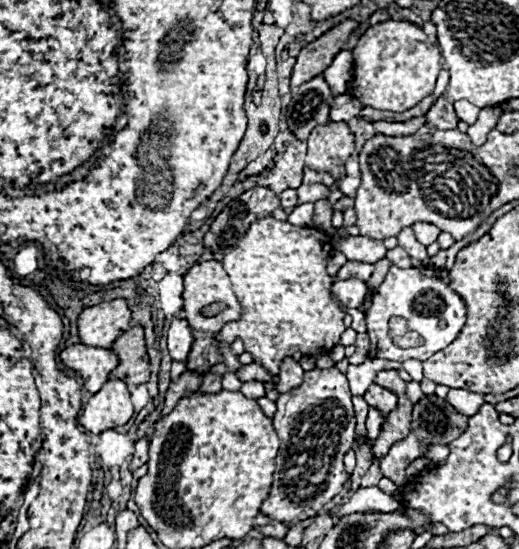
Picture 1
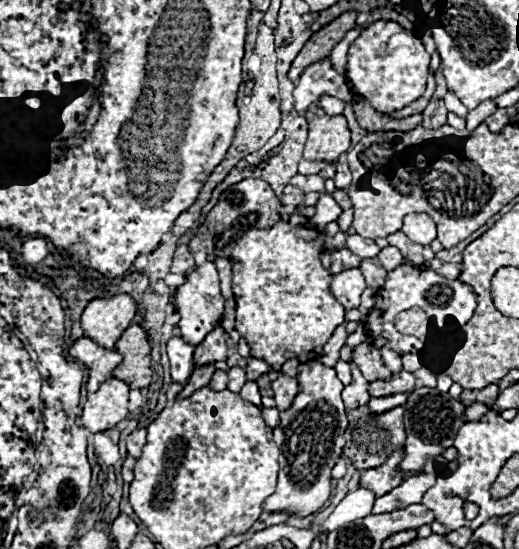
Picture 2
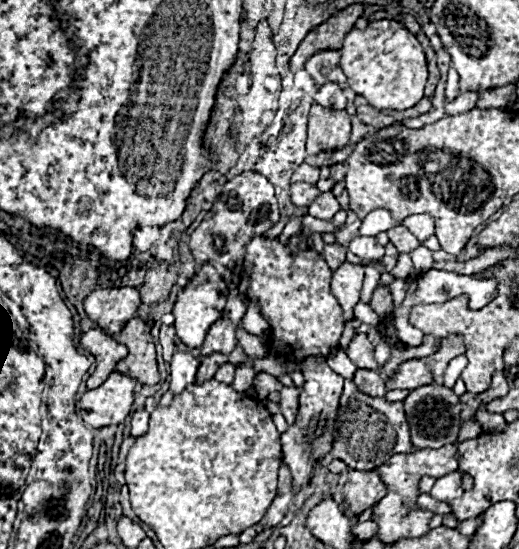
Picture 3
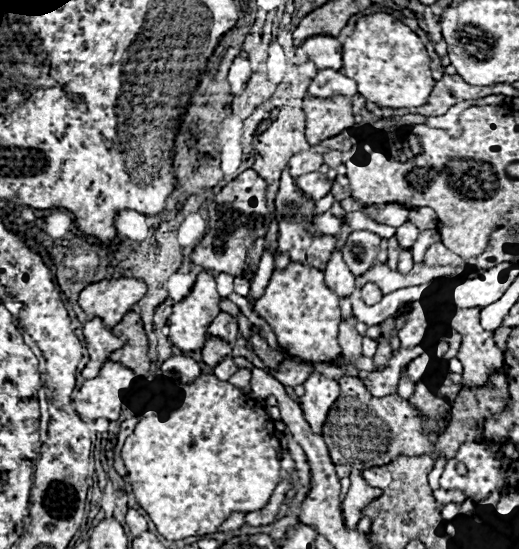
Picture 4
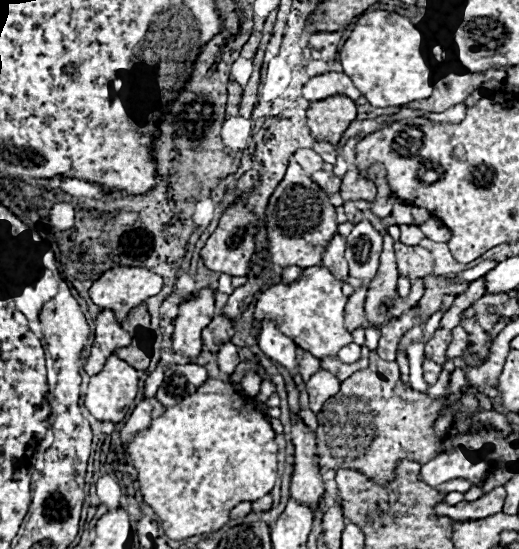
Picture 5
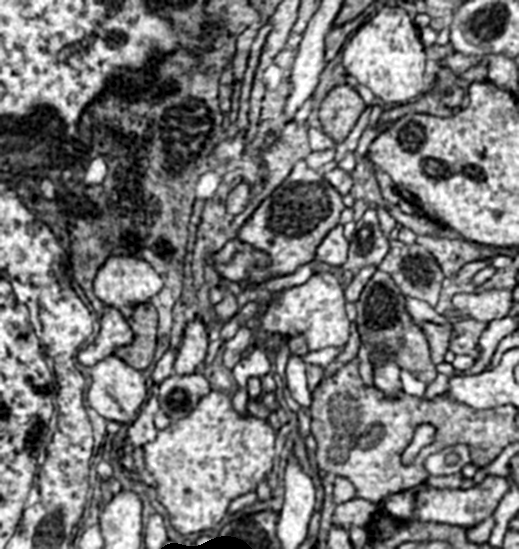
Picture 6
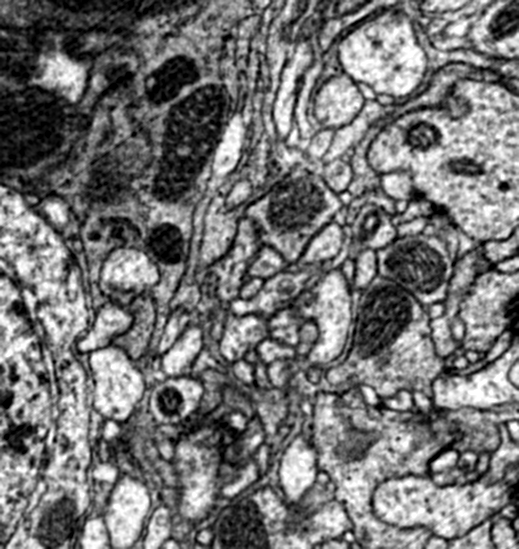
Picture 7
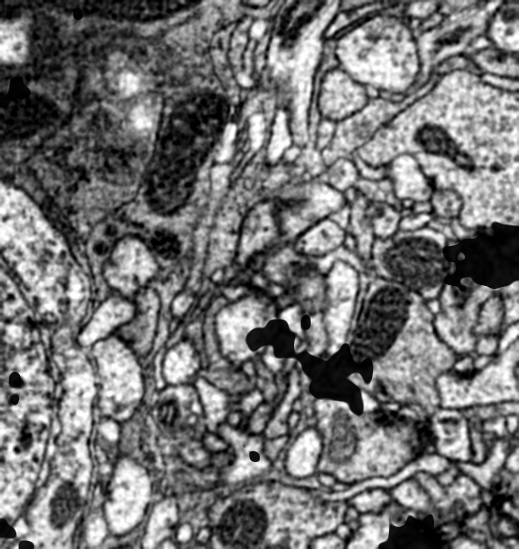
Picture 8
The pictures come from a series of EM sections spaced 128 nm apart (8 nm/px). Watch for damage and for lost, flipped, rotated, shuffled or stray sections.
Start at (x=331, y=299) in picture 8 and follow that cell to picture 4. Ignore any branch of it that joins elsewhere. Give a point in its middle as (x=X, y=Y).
(x=304, y=316)

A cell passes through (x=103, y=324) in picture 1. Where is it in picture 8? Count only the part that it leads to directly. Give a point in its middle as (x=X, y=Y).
(x=131, y=267)

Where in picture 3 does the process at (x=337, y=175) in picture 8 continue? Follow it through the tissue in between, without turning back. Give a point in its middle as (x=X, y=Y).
(x=302, y=195)

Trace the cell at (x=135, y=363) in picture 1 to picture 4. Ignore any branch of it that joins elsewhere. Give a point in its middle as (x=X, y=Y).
(x=135, y=355)

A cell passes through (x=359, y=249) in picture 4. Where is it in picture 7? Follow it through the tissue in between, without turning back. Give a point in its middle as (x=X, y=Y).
(x=373, y=229)

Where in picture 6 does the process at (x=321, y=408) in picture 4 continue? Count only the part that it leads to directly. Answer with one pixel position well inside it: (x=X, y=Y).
(x=316, y=375)

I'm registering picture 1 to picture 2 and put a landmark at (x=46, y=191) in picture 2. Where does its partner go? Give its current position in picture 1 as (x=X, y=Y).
(x=43, y=191)

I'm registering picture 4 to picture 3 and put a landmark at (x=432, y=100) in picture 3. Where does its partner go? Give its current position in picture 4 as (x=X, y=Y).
(x=435, y=104)

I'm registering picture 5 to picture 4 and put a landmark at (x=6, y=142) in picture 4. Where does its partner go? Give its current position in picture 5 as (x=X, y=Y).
(x=8, y=139)

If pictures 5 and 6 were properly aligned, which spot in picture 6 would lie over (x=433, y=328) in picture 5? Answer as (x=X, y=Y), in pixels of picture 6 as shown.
(x=429, y=327)

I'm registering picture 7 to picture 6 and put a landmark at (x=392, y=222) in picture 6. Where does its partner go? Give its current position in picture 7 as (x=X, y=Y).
(x=392, y=220)

